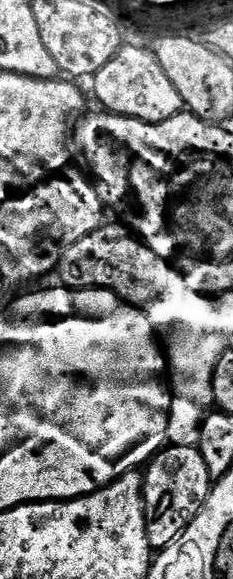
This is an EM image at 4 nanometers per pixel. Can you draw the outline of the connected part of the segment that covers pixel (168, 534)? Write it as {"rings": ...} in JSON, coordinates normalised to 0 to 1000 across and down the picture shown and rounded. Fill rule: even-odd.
{"rings":[[[721,769],[631,800],[614,819],[614,869],[652,952],[704,950],[803,917],[906,855],[910,838],[914,827],[897,822],[897,808],[880,808],[880,791],[850,770]]]}

